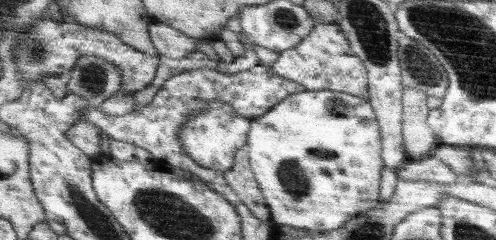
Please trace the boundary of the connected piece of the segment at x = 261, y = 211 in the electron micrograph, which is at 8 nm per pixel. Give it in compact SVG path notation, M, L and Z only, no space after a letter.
M242 147L234 157L233 168L224 172L224 179L256 219L272 220L272 214L262 197L260 186L254 181L255 173L252 170L248 150Z

